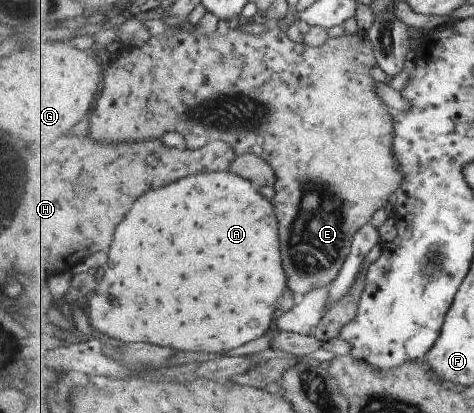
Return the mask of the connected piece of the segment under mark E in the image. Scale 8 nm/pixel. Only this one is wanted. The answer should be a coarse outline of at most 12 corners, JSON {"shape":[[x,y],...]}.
{"shape":[[188,31],[114,54],[98,142],[276,173],[295,298],[406,176],[368,34]]}

